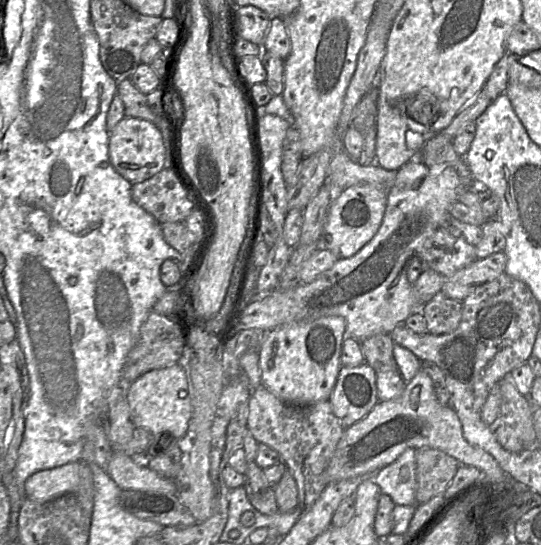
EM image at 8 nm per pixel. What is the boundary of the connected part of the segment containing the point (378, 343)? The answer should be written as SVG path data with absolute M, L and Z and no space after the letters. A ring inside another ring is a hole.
M377 334L360 341L365 362L376 372L398 370L393 356L394 341L389 334Z

